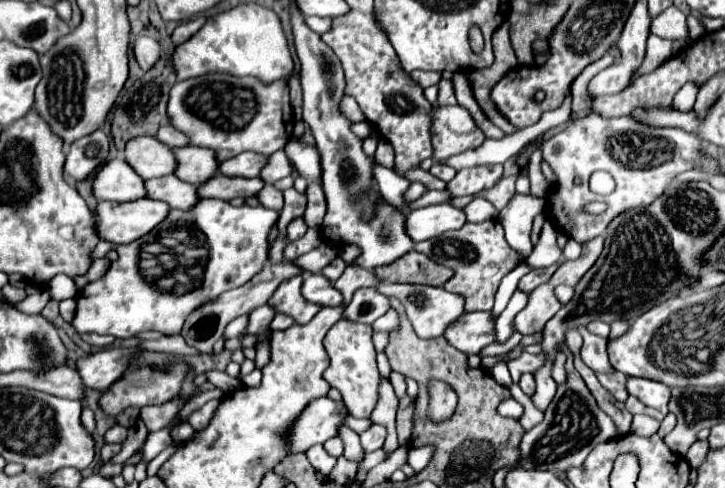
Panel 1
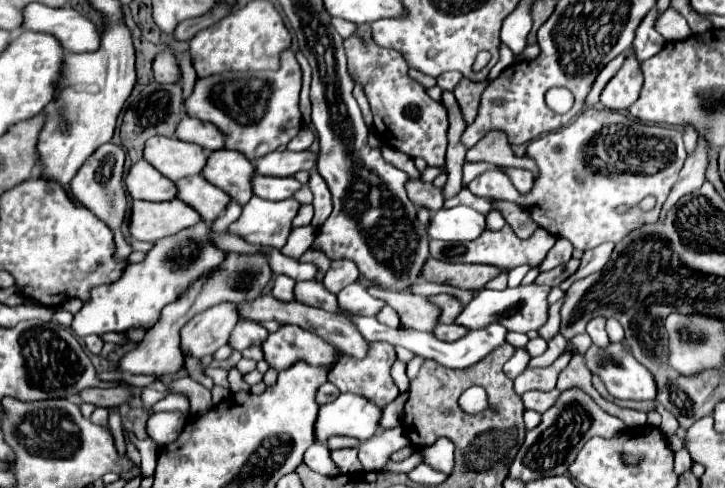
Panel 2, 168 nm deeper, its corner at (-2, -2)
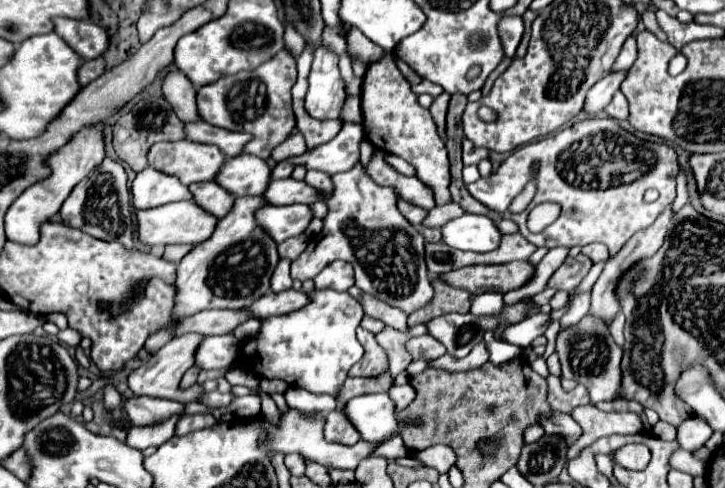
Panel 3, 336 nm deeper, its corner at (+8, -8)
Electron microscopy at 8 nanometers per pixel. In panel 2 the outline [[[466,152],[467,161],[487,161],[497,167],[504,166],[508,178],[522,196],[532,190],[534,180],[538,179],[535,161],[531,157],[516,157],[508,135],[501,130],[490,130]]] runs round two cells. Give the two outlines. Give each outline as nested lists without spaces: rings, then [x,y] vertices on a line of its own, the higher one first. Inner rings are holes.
[[[490,130],[471,149],[468,149],[467,161],[487,161],[494,166],[504,168],[523,168],[530,171],[533,180],[538,179],[539,172],[531,157],[516,157],[511,150],[508,135],[501,130]]]
[[[510,167],[506,168],[505,172],[514,187],[516,187],[517,192],[520,192],[522,196],[527,195],[532,190],[534,180],[530,171],[523,168]]]

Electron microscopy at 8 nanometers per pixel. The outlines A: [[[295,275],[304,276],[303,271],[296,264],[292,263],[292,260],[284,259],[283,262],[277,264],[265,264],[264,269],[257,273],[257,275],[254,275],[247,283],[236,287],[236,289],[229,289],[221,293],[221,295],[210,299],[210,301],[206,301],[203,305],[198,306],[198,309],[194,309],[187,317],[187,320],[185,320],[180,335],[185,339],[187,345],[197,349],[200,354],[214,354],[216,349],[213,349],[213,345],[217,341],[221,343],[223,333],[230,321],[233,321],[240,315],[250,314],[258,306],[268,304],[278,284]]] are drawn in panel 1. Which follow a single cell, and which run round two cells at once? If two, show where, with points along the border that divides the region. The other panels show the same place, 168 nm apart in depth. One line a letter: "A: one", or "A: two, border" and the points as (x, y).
A: one

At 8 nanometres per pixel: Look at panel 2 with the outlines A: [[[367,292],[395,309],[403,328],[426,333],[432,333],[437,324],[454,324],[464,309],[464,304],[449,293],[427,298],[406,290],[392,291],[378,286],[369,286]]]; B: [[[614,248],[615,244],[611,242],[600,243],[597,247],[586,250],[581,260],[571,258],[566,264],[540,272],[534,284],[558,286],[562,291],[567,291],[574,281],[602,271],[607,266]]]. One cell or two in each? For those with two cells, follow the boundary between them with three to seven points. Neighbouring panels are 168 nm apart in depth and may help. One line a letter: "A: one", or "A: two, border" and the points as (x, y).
A: two, border (429, 299), (439, 307), (439, 323)
B: two, border (580, 260), (575, 272), (565, 278), (558, 286)

